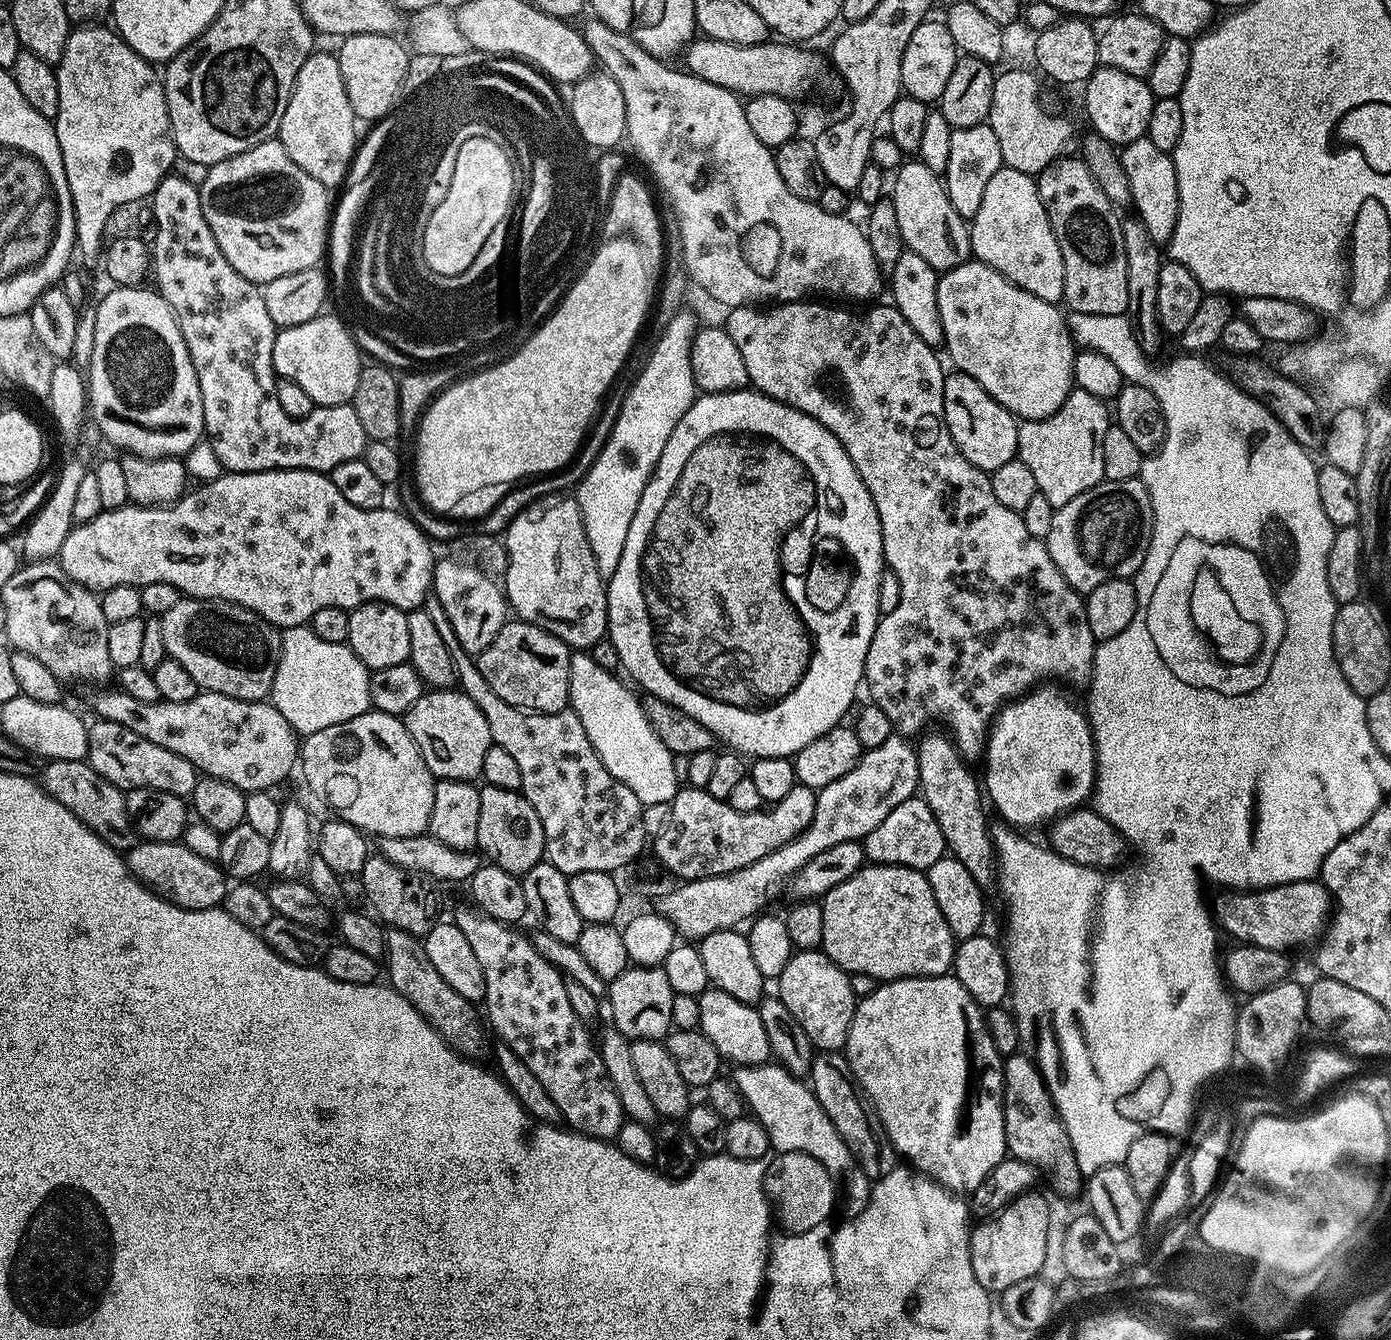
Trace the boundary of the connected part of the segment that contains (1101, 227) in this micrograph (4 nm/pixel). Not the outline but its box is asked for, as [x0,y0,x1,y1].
[1038,154,1128,316]

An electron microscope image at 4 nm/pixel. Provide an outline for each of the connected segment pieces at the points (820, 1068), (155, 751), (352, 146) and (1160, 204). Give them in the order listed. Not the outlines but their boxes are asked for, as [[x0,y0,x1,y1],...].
[[810,1051,898,1178],[86,719,198,797],[278,51,358,190],[1118,135,1178,246]]

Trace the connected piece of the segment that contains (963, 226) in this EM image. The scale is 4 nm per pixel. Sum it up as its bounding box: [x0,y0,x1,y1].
[890,159,972,274]

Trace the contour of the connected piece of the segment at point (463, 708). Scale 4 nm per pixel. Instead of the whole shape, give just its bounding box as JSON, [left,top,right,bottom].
[403,690,494,782]

